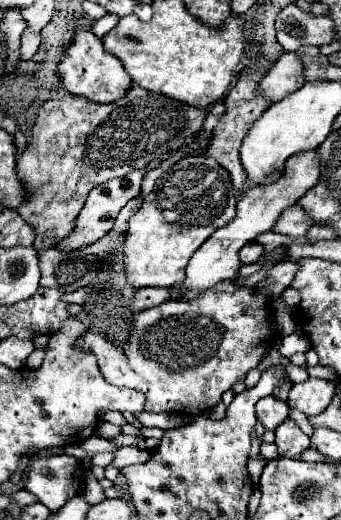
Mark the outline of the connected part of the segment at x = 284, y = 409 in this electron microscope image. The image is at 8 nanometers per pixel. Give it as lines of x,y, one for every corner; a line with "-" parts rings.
273,394
261,398
255,408
257,408
257,416
259,416
261,424
267,430
275,430
281,422
285,422
289,418
289,404
283,400
277,400

